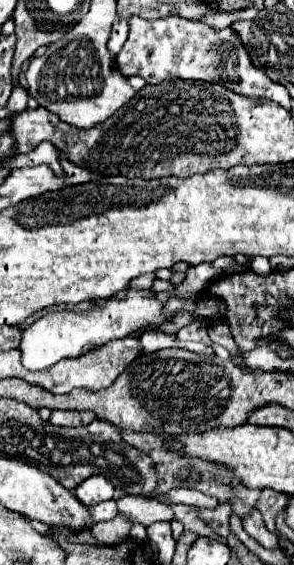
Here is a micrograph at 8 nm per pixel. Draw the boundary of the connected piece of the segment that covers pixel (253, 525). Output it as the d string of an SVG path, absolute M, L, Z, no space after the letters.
M252 510L248 516L242 518L242 524L244 524L244 530L246 530L254 540L258 540L264 548L278 548L276 536L272 536L272 532L268 532L268 530L264 528L264 520L260 520L260 512Z

